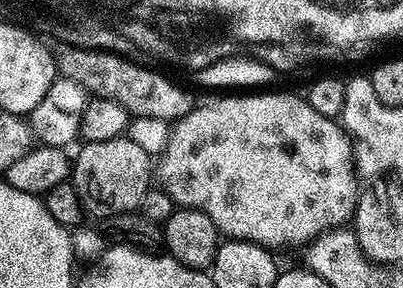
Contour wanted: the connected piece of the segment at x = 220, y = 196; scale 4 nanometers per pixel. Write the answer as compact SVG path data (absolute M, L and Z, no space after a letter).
M261 90L256 94L221 94L218 95L221 96L218 100L209 100L206 104L198 103L184 118L176 121L172 125L165 151L159 157L159 180L161 176L159 184L171 197L174 205L205 212L207 218L215 222L217 231L222 237L249 240L252 244L263 244L270 250L277 250L277 247L283 244L304 245L321 233L344 225L357 207L359 193L357 193L358 177L355 175L353 147L344 127L336 119L311 110L309 101L304 95L296 96L293 92L269 91L273 90Z

